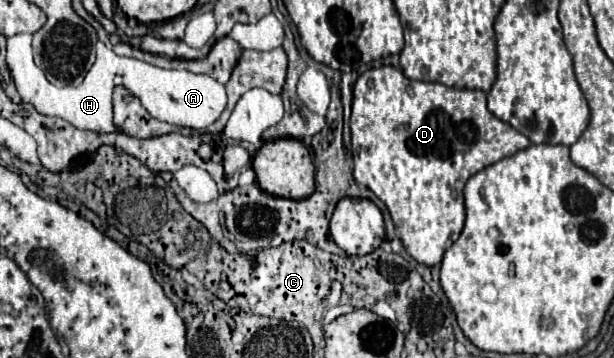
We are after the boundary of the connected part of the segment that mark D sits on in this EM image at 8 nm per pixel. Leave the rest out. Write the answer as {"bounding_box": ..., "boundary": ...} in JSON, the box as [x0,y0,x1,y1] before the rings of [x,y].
{"bounding_box":[350,67,530,267],"boundary":[[[378,67],[378,69],[368,69],[364,71],[358,81],[354,83],[354,101],[352,101],[352,117],[350,117],[350,129],[352,129],[352,155],[354,155],[354,179],[358,185],[366,185],[380,201],[386,203],[394,225],[396,225],[396,235],[402,239],[404,249],[408,251],[408,255],[412,255],[418,263],[428,265],[428,267],[438,267],[442,263],[442,255],[444,251],[458,239],[462,227],[464,227],[464,195],[462,189],[468,181],[468,177],[472,177],[474,173],[482,171],[484,167],[514,155],[516,151],[522,151],[530,145],[530,141],[518,133],[516,129],[512,129],[512,125],[508,125],[506,121],[500,121],[496,115],[492,115],[486,107],[486,93],[484,91],[472,91],[472,89],[456,89],[456,87],[446,87],[442,83],[436,81],[412,81],[408,79],[400,69],[396,67]]]}

